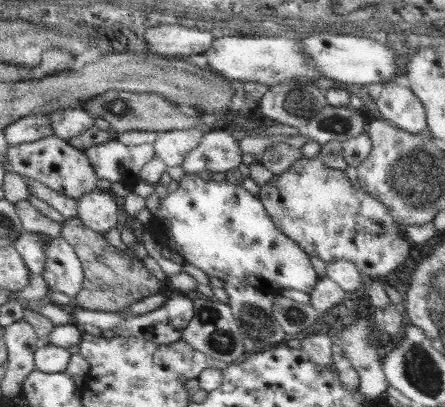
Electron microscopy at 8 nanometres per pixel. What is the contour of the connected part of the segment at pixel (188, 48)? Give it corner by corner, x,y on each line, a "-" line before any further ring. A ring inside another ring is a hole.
166,24
150,28
146,34
148,52
166,57
196,56
212,48
214,36
200,28
188,28
180,24

